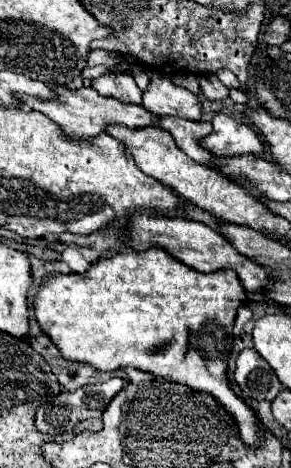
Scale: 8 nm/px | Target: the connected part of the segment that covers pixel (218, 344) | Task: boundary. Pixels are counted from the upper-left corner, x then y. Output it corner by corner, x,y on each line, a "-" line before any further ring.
160,248
144,252
122,252
110,258
100,258
84,274
48,274
34,298
34,312
42,332
54,342
60,354
70,362
88,364
102,372
118,368
138,368
170,382
184,384
198,392
208,392
224,404
224,410
236,420
240,440
248,448
258,448
264,442
264,428
256,412
232,390
228,382
228,358
232,352
232,326
236,308
248,296
232,270
218,270
210,274
196,272
180,264

